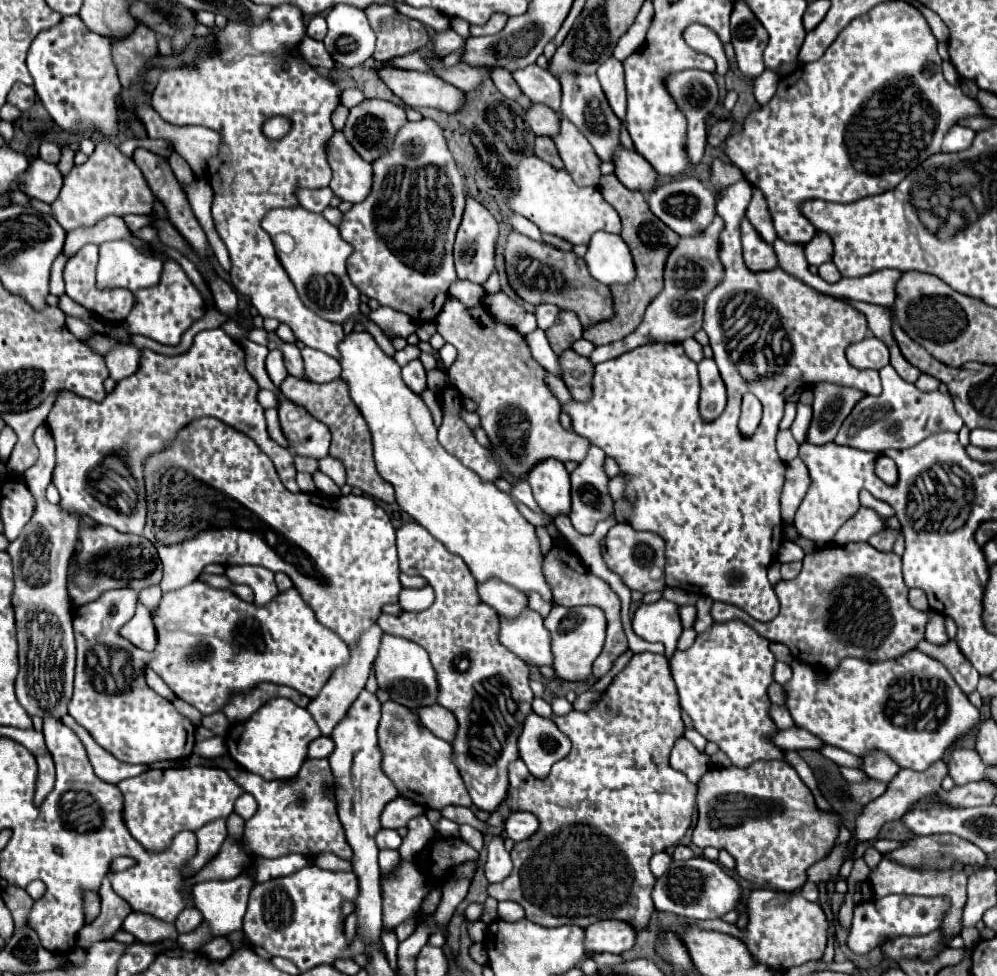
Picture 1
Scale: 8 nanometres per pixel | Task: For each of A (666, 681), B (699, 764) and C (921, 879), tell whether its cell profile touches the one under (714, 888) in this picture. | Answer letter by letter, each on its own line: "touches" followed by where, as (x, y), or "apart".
A: touches (651, 897)
B: apart
C: apart

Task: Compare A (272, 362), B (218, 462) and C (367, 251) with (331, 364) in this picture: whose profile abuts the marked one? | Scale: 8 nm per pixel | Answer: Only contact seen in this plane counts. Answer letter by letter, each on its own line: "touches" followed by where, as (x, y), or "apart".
A: apart
B: apart
C: apart

